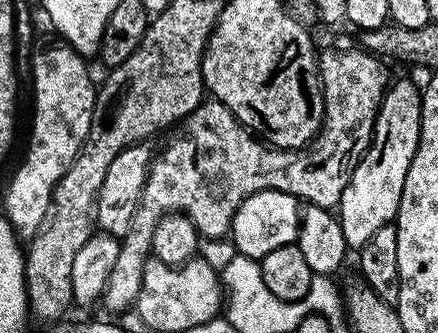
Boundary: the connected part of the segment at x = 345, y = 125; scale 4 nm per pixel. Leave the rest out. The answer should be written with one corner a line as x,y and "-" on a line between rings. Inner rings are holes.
365,49
357,50
326,52
323,50
319,54
318,75
322,79
324,101
322,128
305,147
279,149
267,145
261,138
255,137
243,127
241,121
225,105
217,101
203,101
186,118
175,130
179,131
171,137
170,144
163,151
157,152
156,158
150,164
150,170
146,172
144,193
140,197
128,233
120,241
116,265
112,265
112,273
106,286
104,304
106,303
108,310
129,312
133,308
140,293
144,265
152,255
150,250
152,237
165,215
171,213
186,215
198,226
199,236
206,238
207,235
210,239
218,239
221,235
229,236
230,222
236,217
236,209
240,209
242,202
257,191
283,191
316,207
337,208
346,183
350,180
350,174
370,147
370,138
374,135
374,122
388,86
387,64
379,56
371,55

